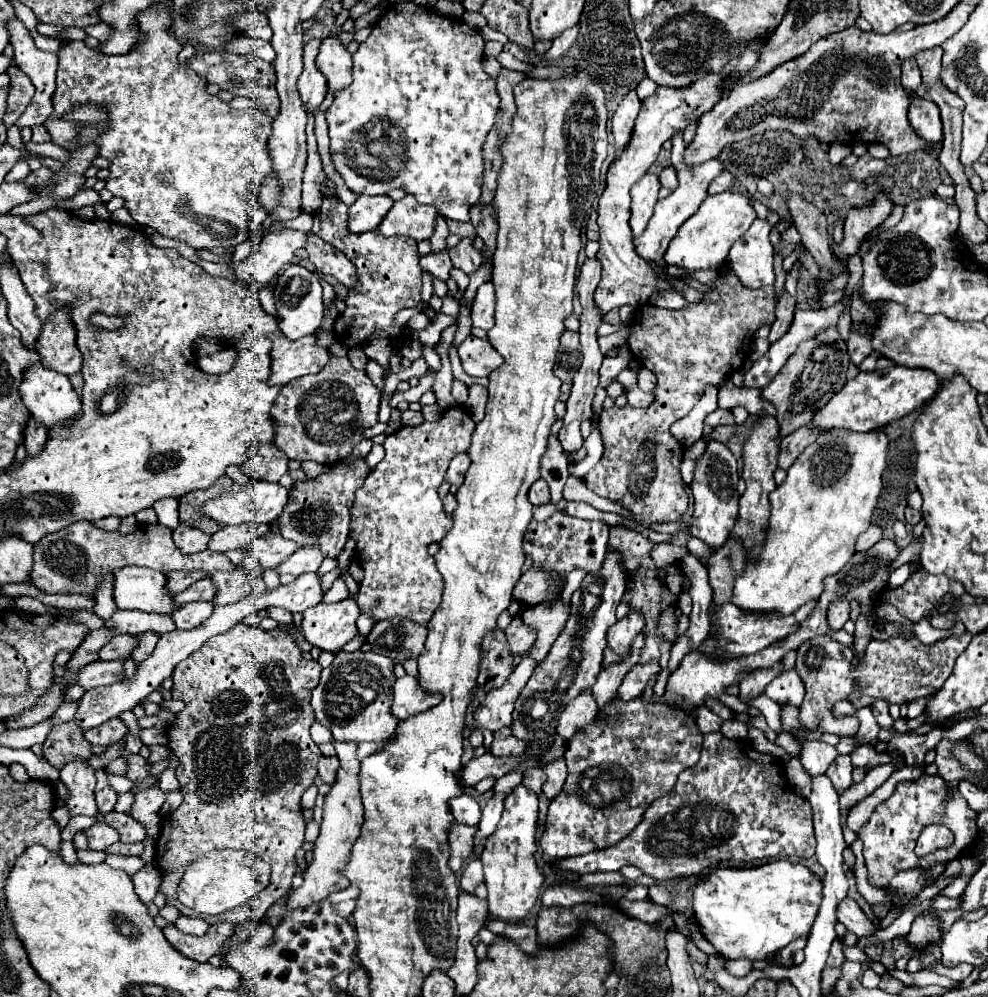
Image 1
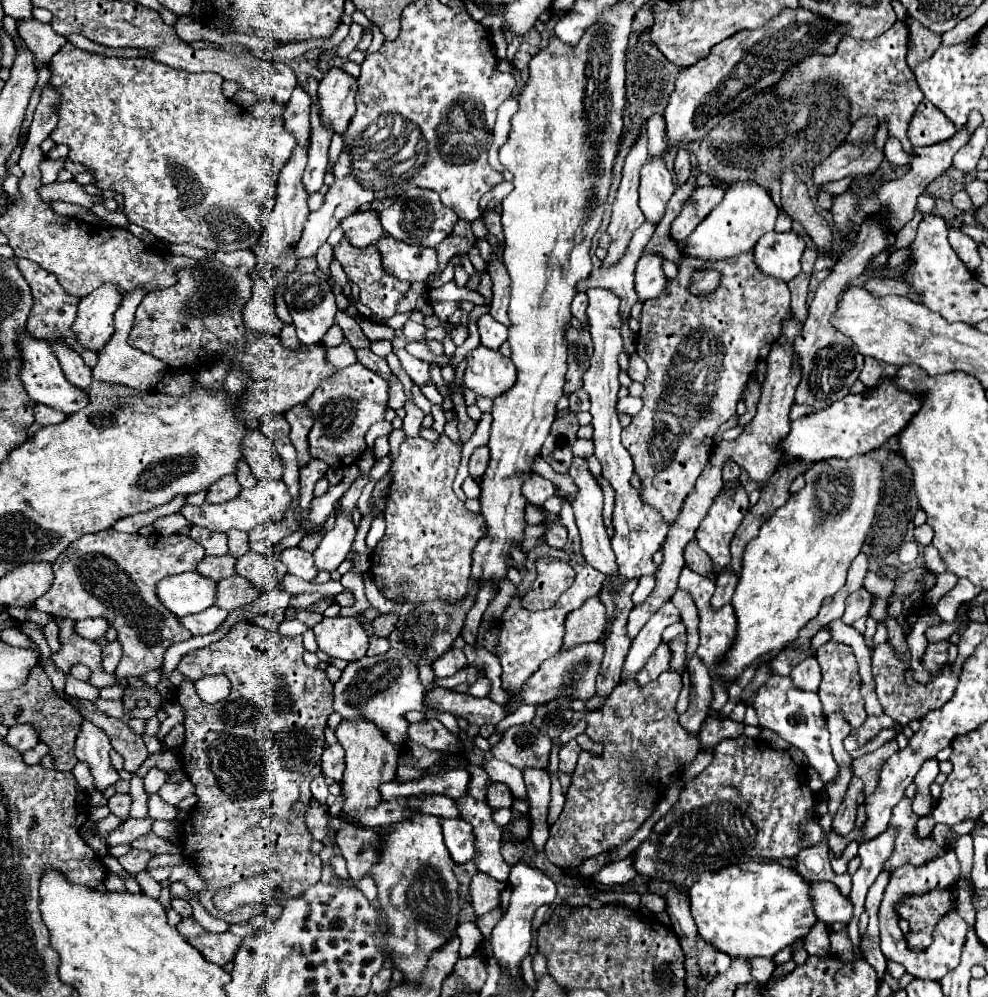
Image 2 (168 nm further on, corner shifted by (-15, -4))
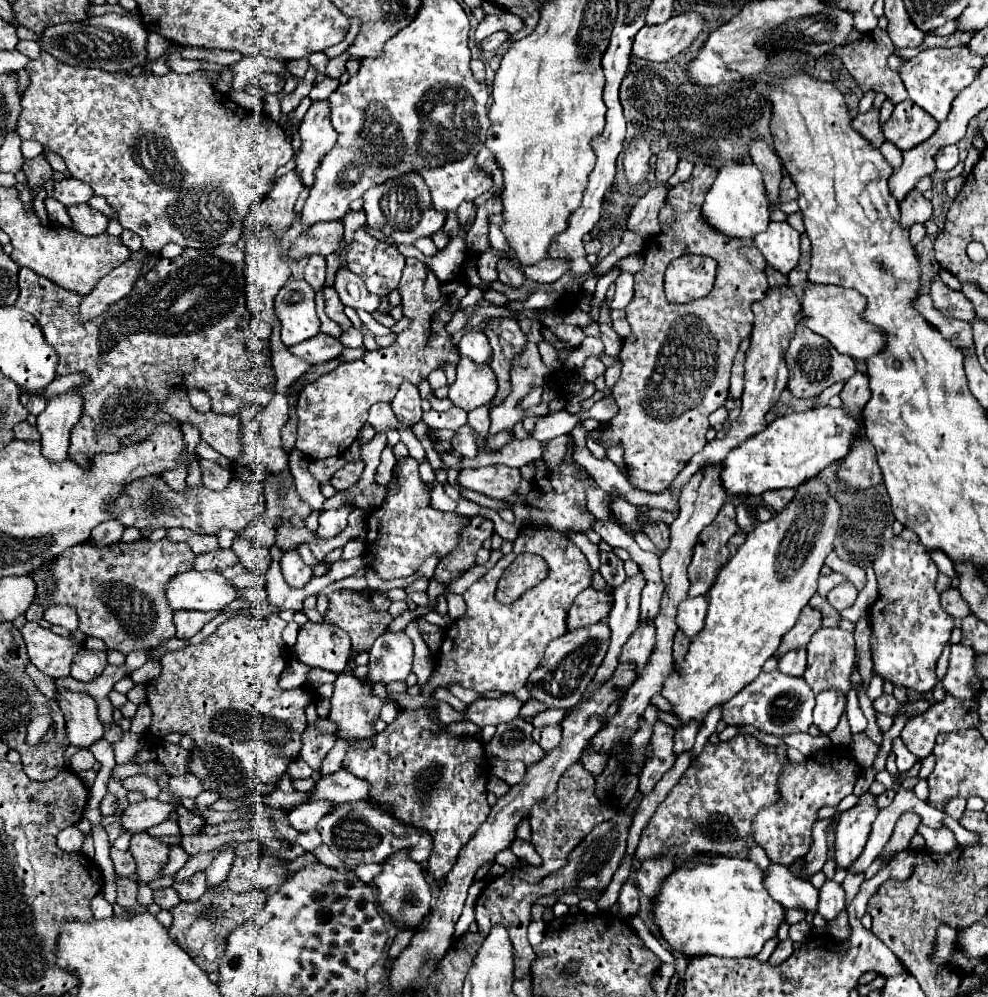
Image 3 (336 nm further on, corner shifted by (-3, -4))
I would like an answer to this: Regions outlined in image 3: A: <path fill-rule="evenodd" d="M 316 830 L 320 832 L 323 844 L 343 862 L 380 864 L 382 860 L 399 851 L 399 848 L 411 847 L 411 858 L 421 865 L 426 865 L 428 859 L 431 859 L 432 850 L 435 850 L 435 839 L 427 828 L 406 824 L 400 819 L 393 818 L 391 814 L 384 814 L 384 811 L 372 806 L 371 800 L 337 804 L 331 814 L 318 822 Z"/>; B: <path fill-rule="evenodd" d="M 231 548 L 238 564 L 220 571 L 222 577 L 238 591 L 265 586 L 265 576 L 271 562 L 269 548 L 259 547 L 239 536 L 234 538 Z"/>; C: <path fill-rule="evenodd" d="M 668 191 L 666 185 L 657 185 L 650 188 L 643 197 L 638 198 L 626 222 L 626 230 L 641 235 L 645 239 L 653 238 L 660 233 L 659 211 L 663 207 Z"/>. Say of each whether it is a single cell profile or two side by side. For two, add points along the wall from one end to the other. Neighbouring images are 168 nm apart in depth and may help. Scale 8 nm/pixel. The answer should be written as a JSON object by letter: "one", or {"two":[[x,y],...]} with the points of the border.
{"A":"one","B":{"two":[[238,564],[251,570],[264,576]]},"C":"one"}

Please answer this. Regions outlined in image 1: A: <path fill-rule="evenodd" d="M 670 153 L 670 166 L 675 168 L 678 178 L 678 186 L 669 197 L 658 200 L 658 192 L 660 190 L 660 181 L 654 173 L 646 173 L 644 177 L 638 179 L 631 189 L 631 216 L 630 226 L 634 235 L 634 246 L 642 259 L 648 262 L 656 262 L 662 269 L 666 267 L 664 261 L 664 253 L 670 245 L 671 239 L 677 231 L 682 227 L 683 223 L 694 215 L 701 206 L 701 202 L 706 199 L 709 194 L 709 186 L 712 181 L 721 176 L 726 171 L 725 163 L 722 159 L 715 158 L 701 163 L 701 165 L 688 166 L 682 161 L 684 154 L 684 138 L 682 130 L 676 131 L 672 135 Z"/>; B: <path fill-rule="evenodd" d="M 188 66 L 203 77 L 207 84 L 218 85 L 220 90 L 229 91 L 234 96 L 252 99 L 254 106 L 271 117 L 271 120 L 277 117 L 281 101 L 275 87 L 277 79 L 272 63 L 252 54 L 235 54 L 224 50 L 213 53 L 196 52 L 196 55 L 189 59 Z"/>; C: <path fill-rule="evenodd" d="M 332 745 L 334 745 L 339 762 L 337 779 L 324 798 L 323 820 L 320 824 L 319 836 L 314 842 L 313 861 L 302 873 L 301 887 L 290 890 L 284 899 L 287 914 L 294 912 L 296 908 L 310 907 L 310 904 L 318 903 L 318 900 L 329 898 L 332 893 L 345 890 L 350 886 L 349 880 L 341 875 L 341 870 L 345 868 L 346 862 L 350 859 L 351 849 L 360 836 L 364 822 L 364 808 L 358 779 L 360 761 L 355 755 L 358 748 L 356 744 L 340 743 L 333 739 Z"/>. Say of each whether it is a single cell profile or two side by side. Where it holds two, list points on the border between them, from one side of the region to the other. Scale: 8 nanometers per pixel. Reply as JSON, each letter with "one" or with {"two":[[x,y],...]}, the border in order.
{"A":{"two":[[658,200],[646,227],[640,235],[634,237]]},"B":"one","C":"one"}

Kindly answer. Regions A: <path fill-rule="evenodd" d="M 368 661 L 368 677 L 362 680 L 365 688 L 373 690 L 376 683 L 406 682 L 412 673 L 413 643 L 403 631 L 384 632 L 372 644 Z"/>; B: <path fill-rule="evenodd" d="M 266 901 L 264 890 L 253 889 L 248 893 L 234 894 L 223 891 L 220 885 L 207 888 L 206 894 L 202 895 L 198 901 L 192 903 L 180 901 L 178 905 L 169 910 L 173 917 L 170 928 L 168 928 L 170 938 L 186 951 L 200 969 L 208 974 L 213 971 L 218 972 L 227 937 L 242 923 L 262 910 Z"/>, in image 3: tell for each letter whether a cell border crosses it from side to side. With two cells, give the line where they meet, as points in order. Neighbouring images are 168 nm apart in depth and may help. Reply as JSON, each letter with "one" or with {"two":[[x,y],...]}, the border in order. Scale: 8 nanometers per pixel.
{"A":"one","B":"one"}

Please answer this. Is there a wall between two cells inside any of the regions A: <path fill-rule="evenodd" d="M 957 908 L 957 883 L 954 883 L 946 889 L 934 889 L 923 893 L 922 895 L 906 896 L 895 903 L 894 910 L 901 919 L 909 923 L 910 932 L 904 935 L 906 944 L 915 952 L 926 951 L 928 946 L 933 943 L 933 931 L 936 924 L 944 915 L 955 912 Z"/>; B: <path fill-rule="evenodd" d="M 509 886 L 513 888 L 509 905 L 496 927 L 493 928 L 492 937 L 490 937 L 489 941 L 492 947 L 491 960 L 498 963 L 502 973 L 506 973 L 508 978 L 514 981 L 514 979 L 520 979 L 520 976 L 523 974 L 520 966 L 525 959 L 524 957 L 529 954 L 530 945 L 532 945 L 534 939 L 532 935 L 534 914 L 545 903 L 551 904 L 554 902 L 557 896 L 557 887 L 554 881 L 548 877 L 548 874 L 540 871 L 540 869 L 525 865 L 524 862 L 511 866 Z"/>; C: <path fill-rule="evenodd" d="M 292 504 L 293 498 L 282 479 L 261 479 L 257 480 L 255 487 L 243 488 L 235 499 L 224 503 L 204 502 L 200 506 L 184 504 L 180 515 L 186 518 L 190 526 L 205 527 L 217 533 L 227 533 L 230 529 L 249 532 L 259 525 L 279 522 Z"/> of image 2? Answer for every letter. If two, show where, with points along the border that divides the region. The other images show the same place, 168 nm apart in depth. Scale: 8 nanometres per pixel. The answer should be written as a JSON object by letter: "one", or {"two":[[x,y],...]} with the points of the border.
{"A":"one","B":"one","C":"one"}

